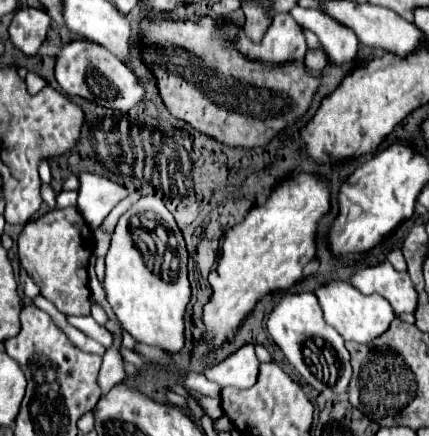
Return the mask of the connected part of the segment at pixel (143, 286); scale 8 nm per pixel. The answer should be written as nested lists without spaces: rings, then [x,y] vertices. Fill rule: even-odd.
[[[146,196],[136,202],[128,212],[124,212],[112,234],[110,250],[106,254],[106,298],[116,312],[124,330],[132,334],[134,340],[158,346],[162,350],[178,352],[184,346],[184,308],[190,300],[190,282],[186,272],[188,252],[180,228],[174,222],[174,216],[168,212],[164,202],[158,196]]]

